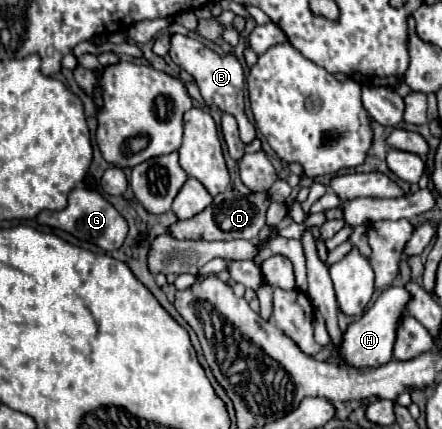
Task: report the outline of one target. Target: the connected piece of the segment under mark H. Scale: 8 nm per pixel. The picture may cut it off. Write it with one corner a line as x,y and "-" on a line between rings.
405,287
385,289
379,295
379,299
373,303
373,307
367,309
359,321
353,321
349,329
343,333
343,349
339,349
339,357
353,367
379,367
389,363
393,359
397,329
401,325
403,315
407,313
409,299
411,299
411,293

